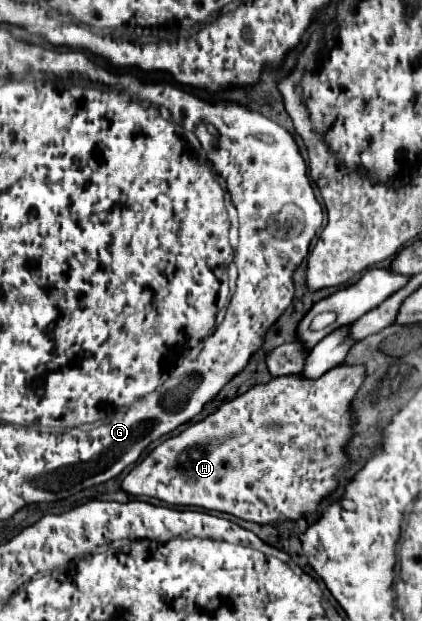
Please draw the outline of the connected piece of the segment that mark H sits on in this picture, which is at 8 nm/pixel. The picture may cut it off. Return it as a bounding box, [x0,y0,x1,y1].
[121,365,365,525]

